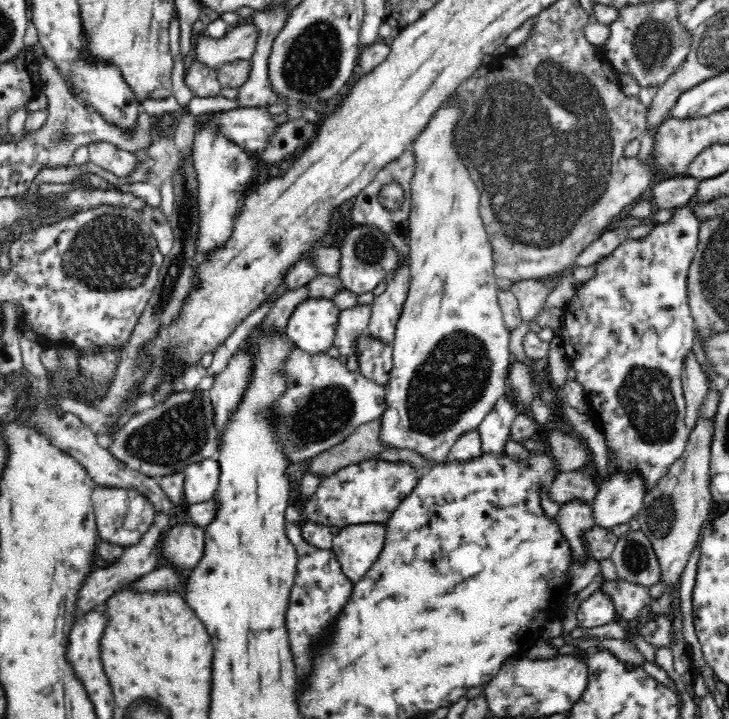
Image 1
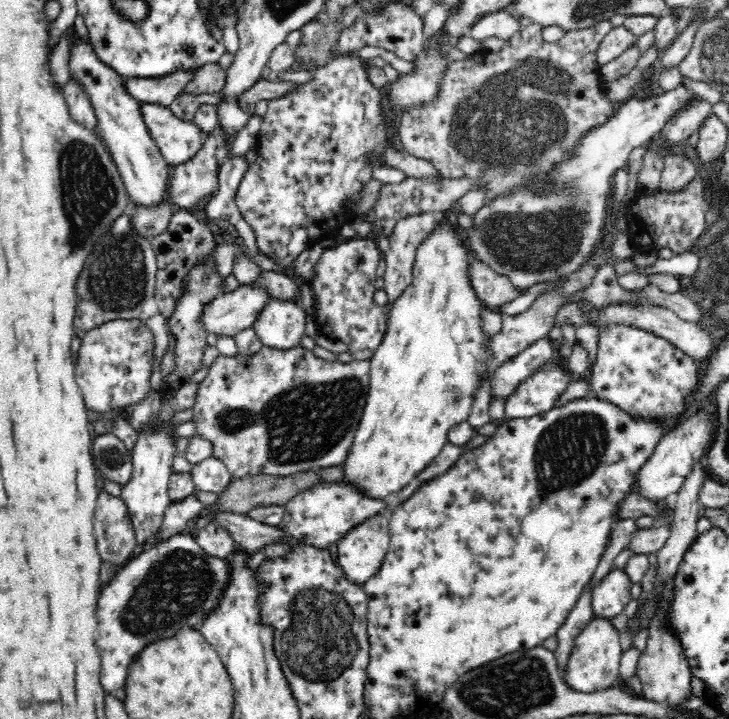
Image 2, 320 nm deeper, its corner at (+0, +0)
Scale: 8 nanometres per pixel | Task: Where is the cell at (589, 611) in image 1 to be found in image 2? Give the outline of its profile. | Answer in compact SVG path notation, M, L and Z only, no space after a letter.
M613 568L593 588L591 605L595 618L611 620L622 614L632 598L630 588L632 584L623 569Z

